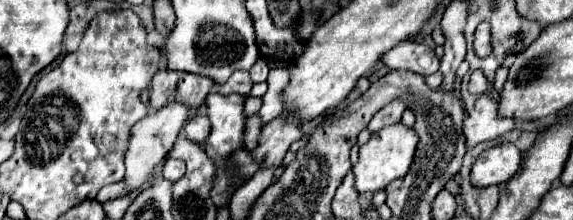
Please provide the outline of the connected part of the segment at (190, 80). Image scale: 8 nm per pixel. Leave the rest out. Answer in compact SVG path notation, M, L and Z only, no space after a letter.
M183 72L179 82L177 82L175 100L179 100L179 104L187 104L189 118L191 118L195 114L195 110L203 104L205 96L213 90L213 86L215 86L215 82L211 82L205 76Z

